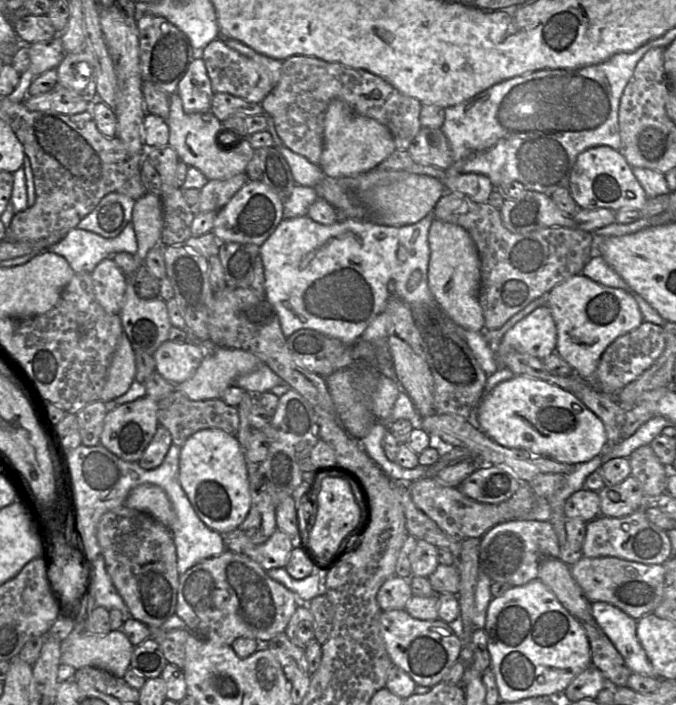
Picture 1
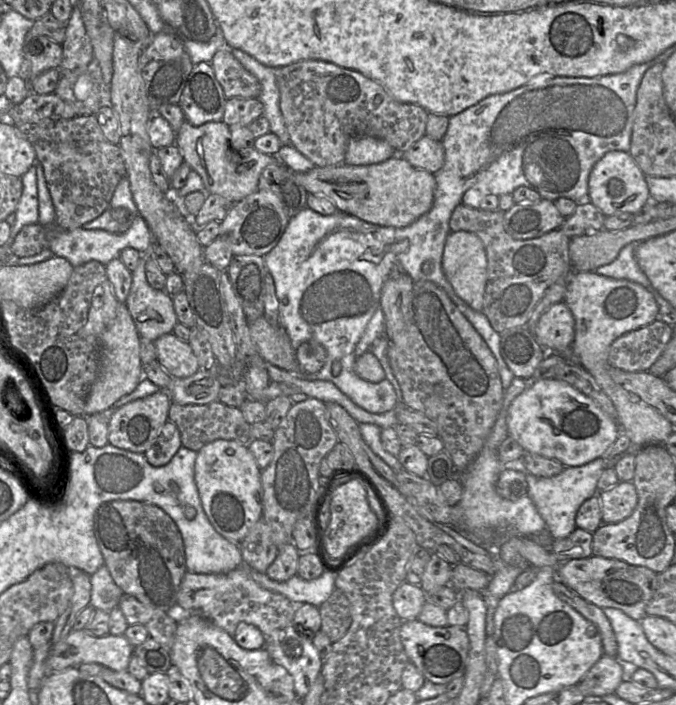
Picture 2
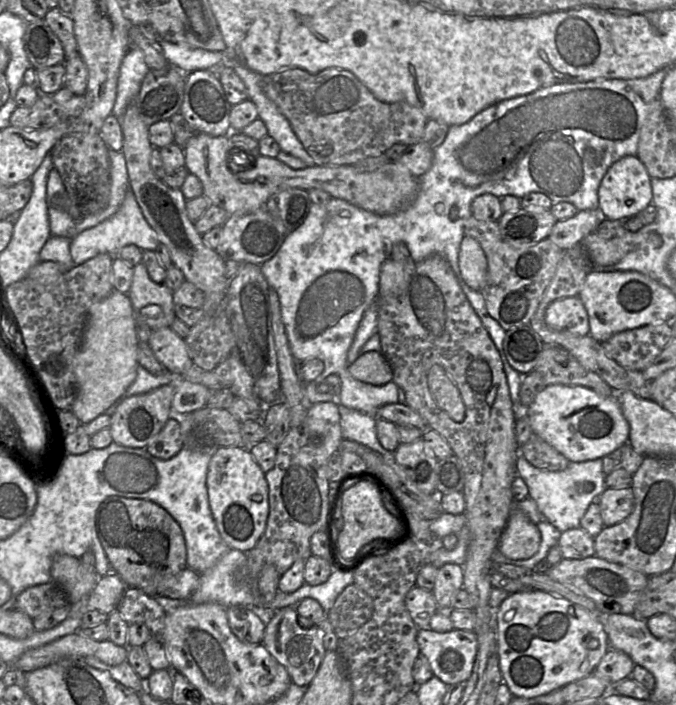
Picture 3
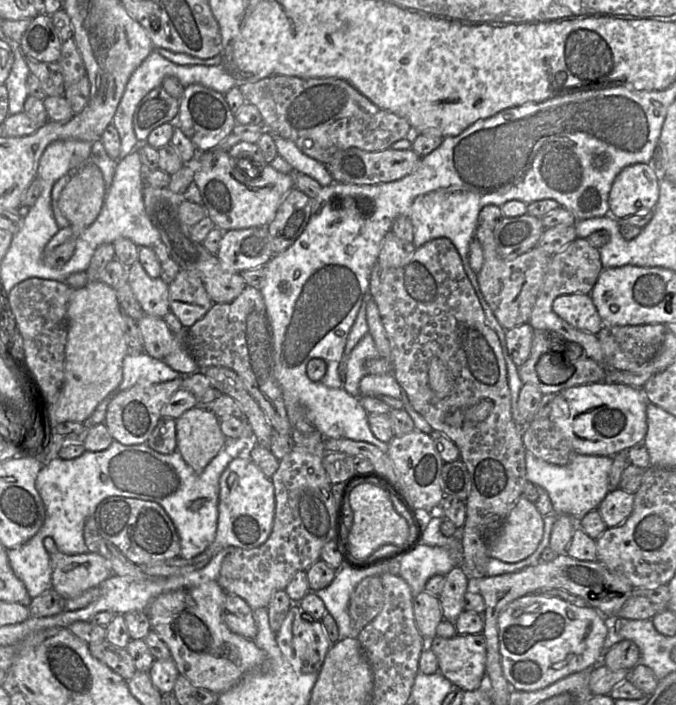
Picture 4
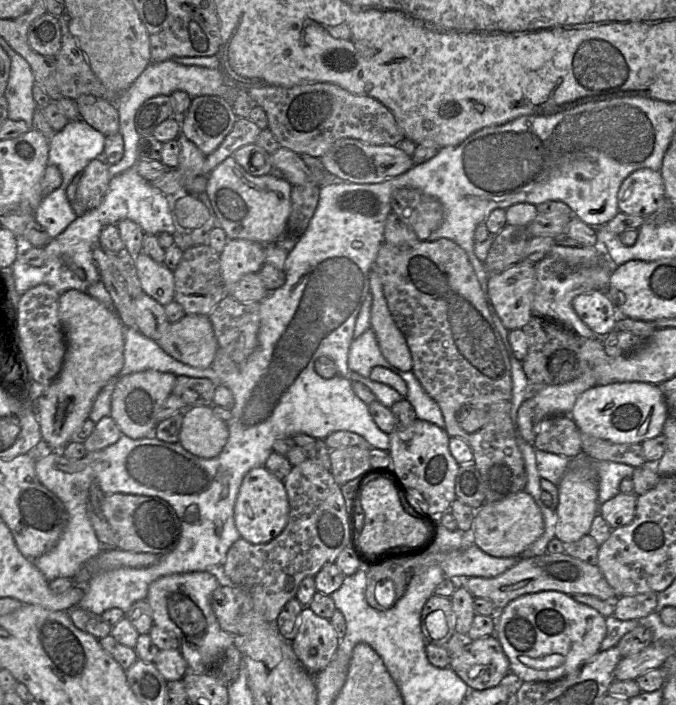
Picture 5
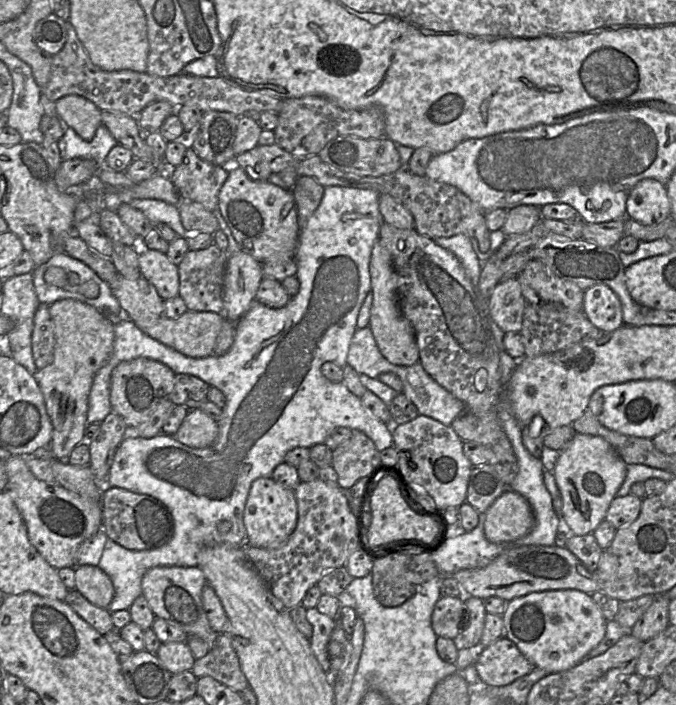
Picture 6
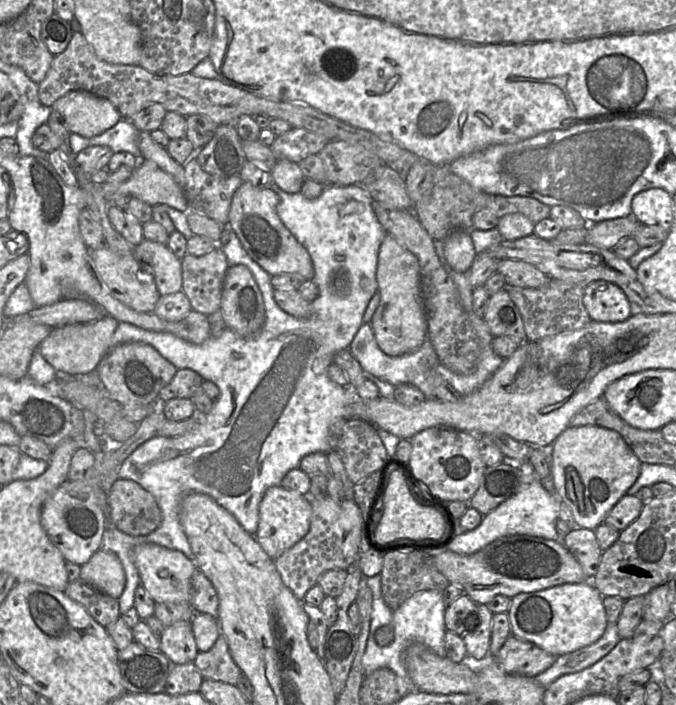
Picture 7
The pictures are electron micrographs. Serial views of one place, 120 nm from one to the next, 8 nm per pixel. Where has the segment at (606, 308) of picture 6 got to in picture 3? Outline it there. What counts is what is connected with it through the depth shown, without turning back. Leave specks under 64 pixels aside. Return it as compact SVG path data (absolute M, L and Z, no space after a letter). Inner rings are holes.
M578 296L551 302L545 312L545 322L558 332L575 336L589 335L588 314Z

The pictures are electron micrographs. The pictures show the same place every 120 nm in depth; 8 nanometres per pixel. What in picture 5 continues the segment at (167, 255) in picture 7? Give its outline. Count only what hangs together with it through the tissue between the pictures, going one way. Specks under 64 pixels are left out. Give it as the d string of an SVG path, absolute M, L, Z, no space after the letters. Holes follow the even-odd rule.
M141 252L135 256L137 275L143 292L164 307L174 300L174 272Z

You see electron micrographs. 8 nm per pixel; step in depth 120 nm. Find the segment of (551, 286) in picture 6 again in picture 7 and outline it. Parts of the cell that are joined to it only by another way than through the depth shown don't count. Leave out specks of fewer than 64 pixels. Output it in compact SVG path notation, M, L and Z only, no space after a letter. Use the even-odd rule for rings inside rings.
M500 260L497 272L504 277L506 285L521 288L539 288L551 279L535 266L520 260Z

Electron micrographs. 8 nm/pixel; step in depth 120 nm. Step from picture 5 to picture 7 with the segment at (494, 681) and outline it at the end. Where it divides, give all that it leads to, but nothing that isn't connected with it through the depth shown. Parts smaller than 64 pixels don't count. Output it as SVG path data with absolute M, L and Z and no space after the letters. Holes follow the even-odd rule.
M510 635L497 655L496 664L509 674L535 677L548 669L557 656L536 644Z

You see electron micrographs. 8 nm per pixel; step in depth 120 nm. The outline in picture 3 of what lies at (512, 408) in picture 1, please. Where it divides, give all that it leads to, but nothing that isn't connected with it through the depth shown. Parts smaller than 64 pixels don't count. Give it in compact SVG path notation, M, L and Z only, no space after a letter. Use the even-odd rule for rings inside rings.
M548 385L536 395L533 402L526 408L526 414L532 433L546 441L571 462L603 458L629 441L629 423L622 414L615 393L612 397L604 397L583 386Z

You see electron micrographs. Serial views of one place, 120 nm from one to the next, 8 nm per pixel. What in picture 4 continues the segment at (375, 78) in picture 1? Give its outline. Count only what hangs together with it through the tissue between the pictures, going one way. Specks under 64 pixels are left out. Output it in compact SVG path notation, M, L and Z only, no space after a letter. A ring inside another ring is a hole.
M273 75L238 86L246 103L259 109L266 131L294 142L304 154L323 164L338 151L350 147L384 151L413 134L405 118L377 106L344 79Z

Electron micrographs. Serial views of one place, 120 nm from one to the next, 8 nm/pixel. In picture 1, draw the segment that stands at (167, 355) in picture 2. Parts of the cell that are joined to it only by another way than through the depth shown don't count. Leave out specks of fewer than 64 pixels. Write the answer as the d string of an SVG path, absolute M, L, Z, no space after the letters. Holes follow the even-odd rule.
M166 340L154 353L156 371L175 385L190 379L205 355L204 345Z

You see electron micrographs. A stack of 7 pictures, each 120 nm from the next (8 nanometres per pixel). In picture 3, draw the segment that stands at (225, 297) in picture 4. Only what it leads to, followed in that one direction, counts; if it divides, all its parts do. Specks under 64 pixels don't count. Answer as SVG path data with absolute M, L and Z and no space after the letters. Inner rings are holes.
M132 102L118 119L123 134L121 152L125 156L130 189L159 242L168 248L173 265L183 272L185 280L195 284L203 292L226 291L230 281L226 278L225 260L204 242L197 231L195 221L186 212L186 199L181 189L167 186L151 168L153 145L149 140L149 126L142 120L136 102Z

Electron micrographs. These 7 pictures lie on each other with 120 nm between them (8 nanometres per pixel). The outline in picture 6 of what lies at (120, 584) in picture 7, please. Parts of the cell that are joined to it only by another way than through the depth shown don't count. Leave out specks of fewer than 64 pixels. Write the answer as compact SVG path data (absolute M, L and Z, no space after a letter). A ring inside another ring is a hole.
M82 565L75 568L75 589L89 602L107 609L114 597L110 577L97 565Z

